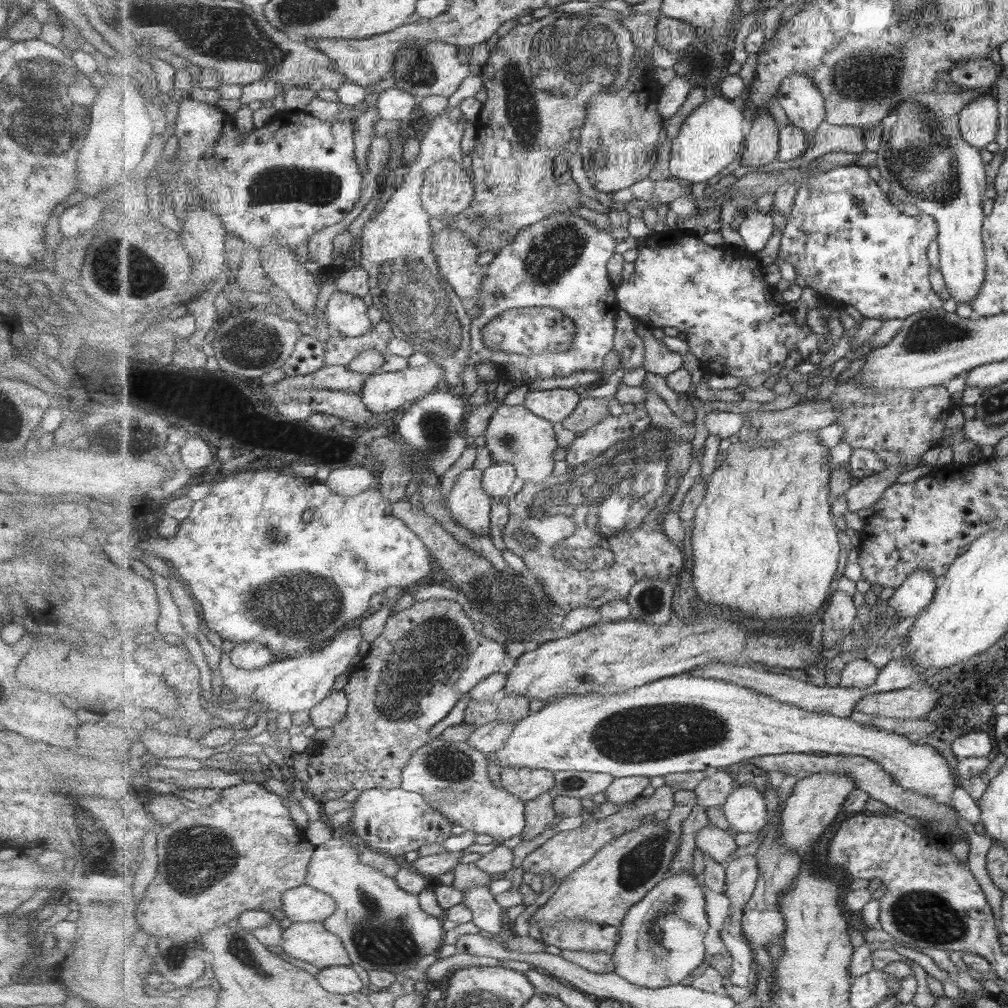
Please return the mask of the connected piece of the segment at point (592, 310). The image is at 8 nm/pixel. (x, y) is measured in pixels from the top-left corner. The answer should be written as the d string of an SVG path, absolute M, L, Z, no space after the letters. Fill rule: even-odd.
M559 211L550 218L521 231L515 241L499 250L493 261L486 266L488 272L481 284L481 292L475 296L472 303L479 308L479 314L474 318L469 330L472 342L467 365L493 362L497 366L500 379L513 381L517 386L529 386L542 378L571 376L573 372L579 370L599 373L605 364L607 354L615 348L617 314L622 309L617 304L617 286L607 276L607 264L617 252L617 243L617 238L613 237L611 232L595 228L582 213L577 214L573 211ZM519 307L557 308L565 312L565 316L569 316L577 324L577 336L573 339L573 347L563 351L545 351L531 355L497 351L487 347L484 339L485 326L503 312Z

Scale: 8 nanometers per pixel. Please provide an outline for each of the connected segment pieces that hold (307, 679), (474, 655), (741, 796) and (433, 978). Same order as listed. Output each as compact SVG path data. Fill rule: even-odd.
M359 622L337 632L335 637L324 645L321 651L307 653L303 656L275 660L267 667L260 669L241 669L231 661L230 653L221 659L221 676L224 685L231 690L234 699L238 697L257 696L261 702L267 702L269 708L279 713L308 712L324 702L331 694L337 676L347 672L349 666L354 666L351 660L359 652L359 644L363 642Z
M415 600L410 607L389 617L383 634L370 643L367 654L351 671L343 687L350 703L347 716L333 728L335 734L329 742L321 742L311 750L307 789L318 797L326 790L347 792L354 788L361 793L374 788L400 789L404 766L417 749L433 739L429 730L445 720L457 702L483 679L499 671L509 673L517 662L518 658L507 654L504 643L499 644L475 630L473 620L463 610L462 601Z
M753 786L737 787L722 806L729 826L736 833L759 831L768 822L767 800Z
M456 952L454 955L445 959L439 959L427 970L425 981L428 985L437 983L440 980L442 973L454 973L457 969L477 967L504 967L501 960L493 959L491 957L476 957L472 954L465 954L464 952Z

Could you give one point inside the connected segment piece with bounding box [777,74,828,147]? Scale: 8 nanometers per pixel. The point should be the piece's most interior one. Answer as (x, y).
(805, 106)

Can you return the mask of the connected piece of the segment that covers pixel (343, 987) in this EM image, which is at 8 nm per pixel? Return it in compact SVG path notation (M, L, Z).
M335 966L321 969L316 975L320 984L329 992L351 995L363 990L363 980L351 966Z

